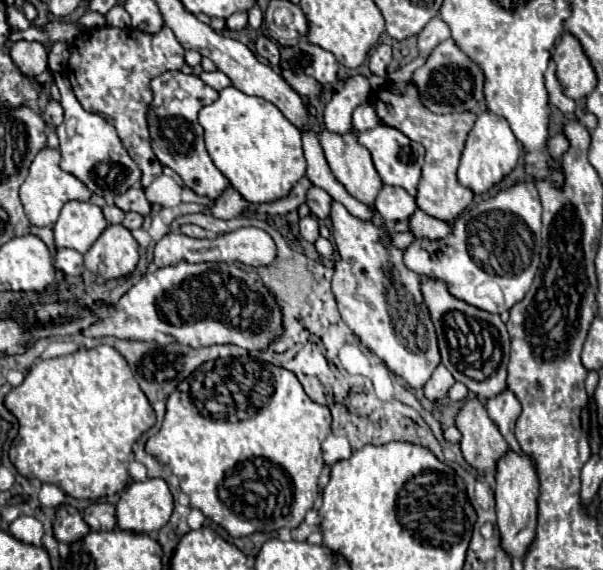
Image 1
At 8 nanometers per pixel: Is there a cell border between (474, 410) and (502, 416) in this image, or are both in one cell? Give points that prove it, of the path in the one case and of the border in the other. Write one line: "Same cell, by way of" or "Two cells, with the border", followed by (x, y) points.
Two cells, with the border (485, 402), (485, 408), (489, 416), (499, 427), (503, 438), (505, 438), (509, 445), (509, 449)

